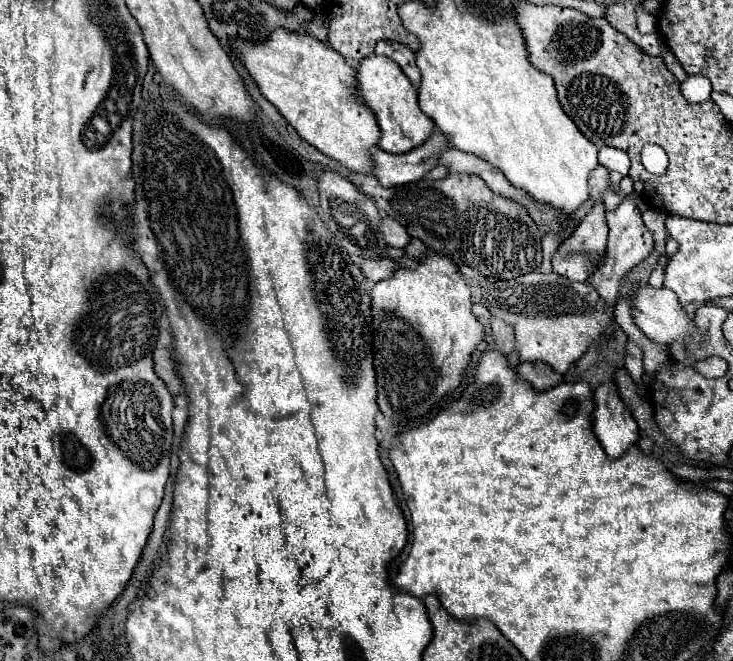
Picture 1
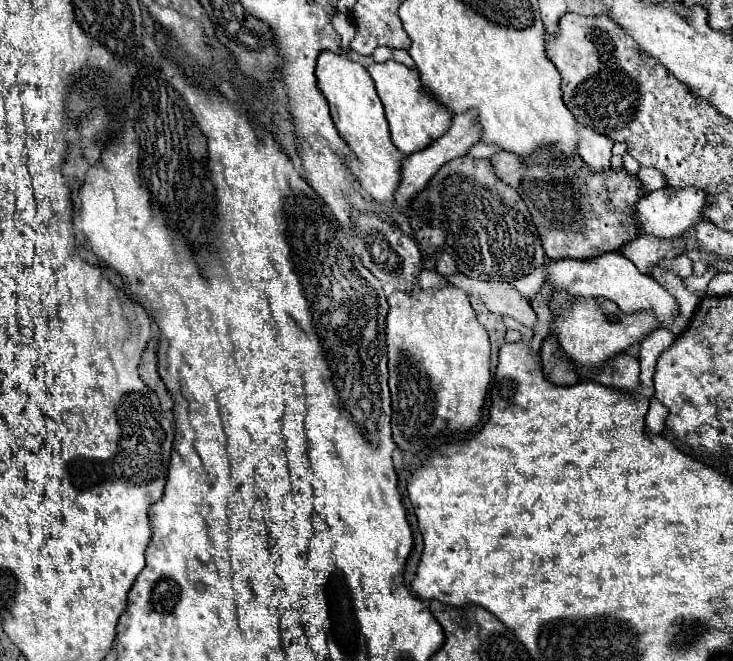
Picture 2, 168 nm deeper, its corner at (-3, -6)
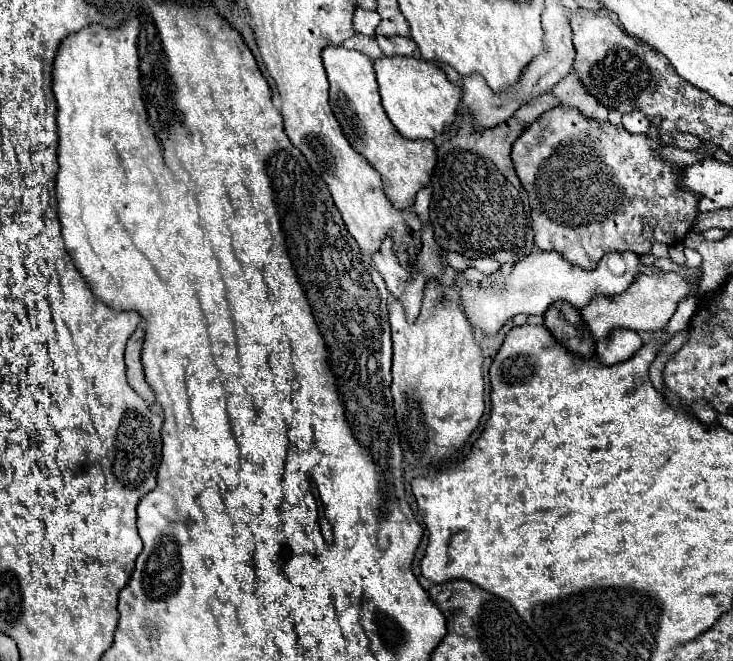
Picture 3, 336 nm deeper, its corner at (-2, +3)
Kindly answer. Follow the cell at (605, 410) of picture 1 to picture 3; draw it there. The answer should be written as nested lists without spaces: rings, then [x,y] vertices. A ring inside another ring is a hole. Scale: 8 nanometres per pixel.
[[[615,329],[615,331],[611,331],[611,335],[607,335],[607,339],[599,341],[599,345],[595,345],[595,353],[603,365],[615,365],[615,363],[623,363],[631,355],[635,355],[641,345],[643,345],[643,341],[635,331]]]

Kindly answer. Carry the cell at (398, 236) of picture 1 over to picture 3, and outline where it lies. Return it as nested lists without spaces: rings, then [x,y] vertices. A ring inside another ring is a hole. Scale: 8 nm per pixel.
[[[485,255],[475,260],[469,260],[469,267],[475,268],[483,273],[493,273],[500,268],[499,262],[491,255]]]

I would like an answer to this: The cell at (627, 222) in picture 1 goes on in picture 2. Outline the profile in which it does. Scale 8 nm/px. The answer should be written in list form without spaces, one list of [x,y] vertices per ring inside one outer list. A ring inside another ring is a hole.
[[[666,186],[656,192],[650,192],[636,204],[636,218],[638,218],[640,234],[654,234],[658,238],[676,238],[688,228],[704,220],[706,206],[708,206],[708,194],[694,186],[686,186],[686,188]]]

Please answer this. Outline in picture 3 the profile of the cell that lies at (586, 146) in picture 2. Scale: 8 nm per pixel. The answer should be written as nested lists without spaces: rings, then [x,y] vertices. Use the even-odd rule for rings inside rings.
[[[569,73],[563,81],[559,81],[553,87],[553,95],[559,99],[561,107],[573,107],[579,109],[579,113],[583,113],[583,117],[587,119],[595,119],[599,123],[607,121],[607,109],[597,103],[579,83],[579,79],[575,77],[575,73]]]

